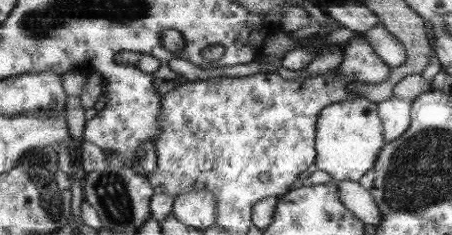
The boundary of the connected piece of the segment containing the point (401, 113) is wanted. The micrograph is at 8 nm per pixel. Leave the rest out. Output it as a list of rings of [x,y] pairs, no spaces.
[[[396,96],[378,102],[376,108],[383,125],[384,143],[400,137],[405,128],[408,128],[410,107],[410,102]]]

